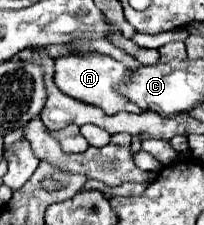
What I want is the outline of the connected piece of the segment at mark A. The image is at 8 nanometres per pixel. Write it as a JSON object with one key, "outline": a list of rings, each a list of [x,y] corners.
{"outline":[[[67,54],[63,58],[55,58],[55,86],[81,102],[99,106],[105,114],[117,114],[121,110],[125,112],[141,112],[139,106],[125,100],[121,94],[117,94],[115,86],[121,82],[129,82],[127,68],[121,62],[115,62],[113,58],[101,56],[101,54]]]}

